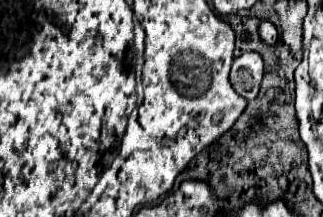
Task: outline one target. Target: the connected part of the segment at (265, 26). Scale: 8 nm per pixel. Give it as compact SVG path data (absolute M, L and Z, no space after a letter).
M263 20L261 22L261 26L259 26L259 36L267 42L267 44L275 44L277 40L279 40L279 30L277 30L277 26L273 24L273 22L269 22L269 20Z

